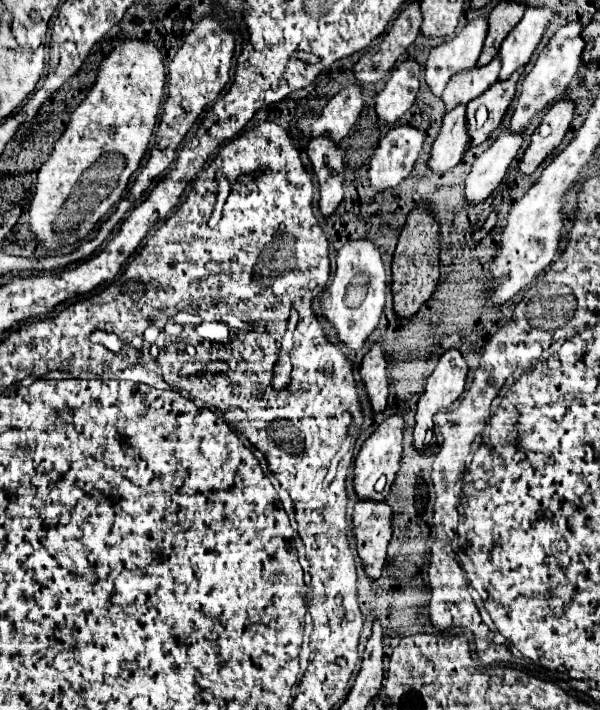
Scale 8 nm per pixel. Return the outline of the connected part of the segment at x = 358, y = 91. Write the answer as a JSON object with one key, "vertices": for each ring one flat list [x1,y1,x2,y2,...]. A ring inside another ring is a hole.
{"vertices":[[360,84,346,86,328,100,320,118,312,124,312,136,328,132,334,142,340,142,356,124,362,106,364,106,362,86]]}

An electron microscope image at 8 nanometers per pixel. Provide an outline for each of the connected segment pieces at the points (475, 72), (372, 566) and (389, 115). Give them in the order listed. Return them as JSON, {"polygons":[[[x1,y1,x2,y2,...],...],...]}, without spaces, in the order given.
{"polygons":[[[500,54,494,56,492,62,486,64,484,68,474,66,468,72,458,72,456,76,452,76,442,94,446,110,452,110,456,104,468,104,472,98,480,96,498,78,498,72,500,72]],[[360,500,352,514,358,556,364,562,366,574,378,578,386,562,386,548,392,538,392,508,386,502]],[[408,58,398,68,394,68,384,90,376,96,376,114,388,124,398,122,398,118,416,100,420,86,418,78,420,78,420,64,414,58]]]}

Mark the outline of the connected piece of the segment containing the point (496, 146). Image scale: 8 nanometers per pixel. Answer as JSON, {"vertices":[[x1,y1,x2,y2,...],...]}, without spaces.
{"vertices":[[504,128,494,140,494,144,480,158,476,158,466,178,468,202,482,202,502,182,506,170,510,168,522,146,522,134,524,132,512,132,510,128]]}

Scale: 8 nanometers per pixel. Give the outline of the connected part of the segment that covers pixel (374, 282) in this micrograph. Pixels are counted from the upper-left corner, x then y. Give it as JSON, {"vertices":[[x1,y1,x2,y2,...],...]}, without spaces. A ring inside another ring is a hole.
{"vertices":[[368,238,346,242,336,256,336,276,322,294,322,312,334,324,342,342,352,350,360,350,366,338,378,326,386,300,386,272,380,248]]}

